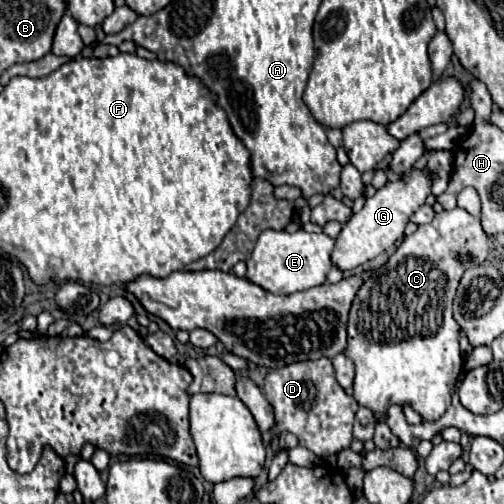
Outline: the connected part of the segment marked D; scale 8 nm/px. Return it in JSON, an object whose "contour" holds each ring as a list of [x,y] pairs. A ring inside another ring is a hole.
{"contour":[[[328,358],[320,360],[306,360],[306,362],[296,362],[284,368],[270,370],[264,380],[264,394],[268,402],[274,408],[276,414],[276,426],[274,432],[262,434],[264,442],[270,444],[276,432],[286,430],[296,434],[302,446],[312,450],[318,458],[326,458],[330,454],[338,454],[344,448],[350,448],[352,444],[352,422],[354,414],[358,410],[358,402],[348,396],[342,386],[334,378],[334,366]],[[308,416],[316,416],[320,422],[320,430],[316,434],[308,432]]]}

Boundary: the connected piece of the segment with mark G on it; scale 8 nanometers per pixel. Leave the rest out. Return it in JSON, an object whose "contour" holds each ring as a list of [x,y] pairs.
{"contour":[[[416,168],[412,170],[412,174],[404,174],[402,178],[388,180],[380,190],[376,190],[372,198],[364,202],[362,210],[344,224],[342,232],[336,238],[332,262],[340,270],[352,270],[384,252],[393,254],[395,245],[400,244],[399,242],[404,239],[404,228],[410,216],[426,202],[434,178],[436,178],[434,172]]]}

